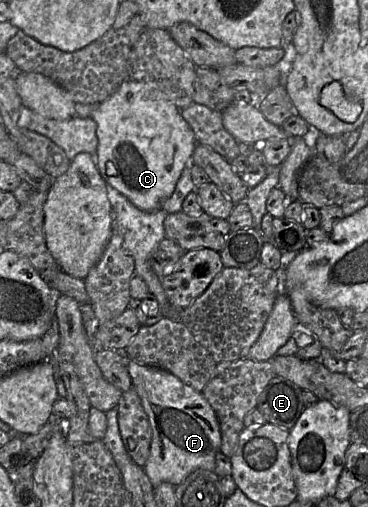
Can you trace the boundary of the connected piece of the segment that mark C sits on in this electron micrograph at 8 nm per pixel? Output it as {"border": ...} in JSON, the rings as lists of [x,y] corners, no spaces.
{"border":[[[129,79],[108,99],[98,104],[91,115],[97,123],[96,166],[101,176],[143,211],[161,209],[161,203],[173,194],[183,169],[190,164],[194,148],[198,144],[194,131],[180,111],[157,88]]]}

